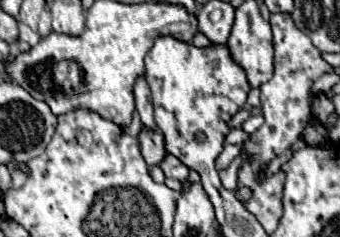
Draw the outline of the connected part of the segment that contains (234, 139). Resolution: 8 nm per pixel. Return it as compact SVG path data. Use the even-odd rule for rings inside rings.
M232 128L229 135L225 137L225 145L241 145L250 137L248 133L241 129Z

